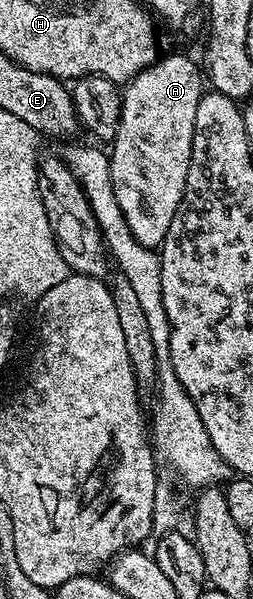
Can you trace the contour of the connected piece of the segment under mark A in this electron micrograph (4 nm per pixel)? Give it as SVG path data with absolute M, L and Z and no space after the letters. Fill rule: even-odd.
M163 54L122 91L120 125L112 141L114 148L108 151L110 190L114 192L113 206L124 215L128 231L145 247L161 248L182 200L192 157L196 105L204 94L200 67L199 71L186 55Z

